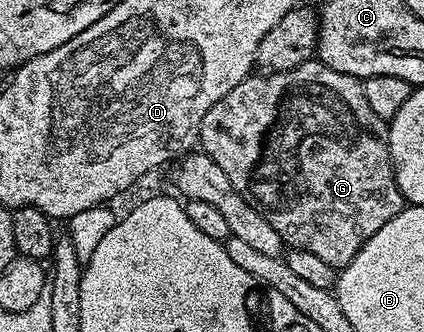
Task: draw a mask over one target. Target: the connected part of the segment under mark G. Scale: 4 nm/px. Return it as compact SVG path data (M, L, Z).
M309 61L289 71L253 73L234 85L234 89L230 89L230 93L226 93L226 97L222 97L222 101L218 101L218 105L214 105L206 117L202 117L199 146L203 154L210 156L222 168L222 173L230 177L230 185L234 185L234 189L238 189L238 193L242 193L242 197L246 197L246 201L250 201L250 205L254 205L254 209L258 209L258 213L270 221L270 226L289 248L306 249L337 269L350 265L362 245L366 245L366 241L370 241L370 237L374 237L374 233L378 233L386 221L390 221L406 206L388 152L388 123L380 119L374 109L370 109L361 80L355 79L353 75L338 73L319 61Z

